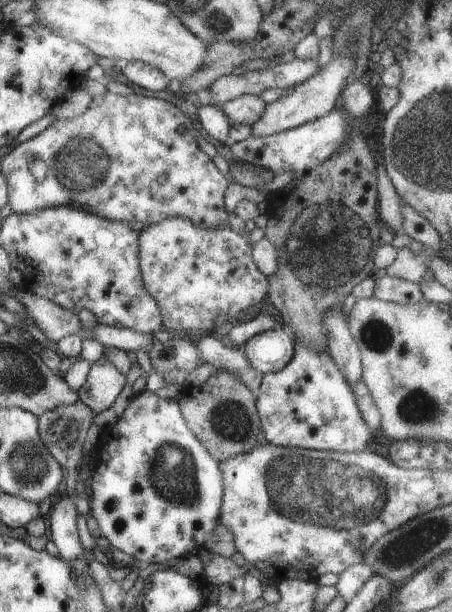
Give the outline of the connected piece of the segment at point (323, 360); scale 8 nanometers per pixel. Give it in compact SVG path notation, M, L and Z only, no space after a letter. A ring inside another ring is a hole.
M294 344L293 356L275 373L262 374L255 396L255 409L264 442L331 452L364 451L372 430L363 422L352 388L328 352L315 352L303 344Z

